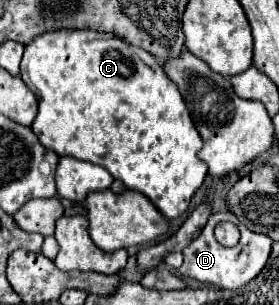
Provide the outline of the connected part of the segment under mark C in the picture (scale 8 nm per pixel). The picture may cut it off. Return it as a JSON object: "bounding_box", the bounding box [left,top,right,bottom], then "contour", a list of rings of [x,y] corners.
{"bounding_box":[20,31,208,219],"contour":[[[54,31],[38,35],[26,45],[20,77],[38,95],[38,115],[32,131],[44,147],[58,155],[70,155],[104,167],[128,189],[144,193],[168,219],[176,219],[186,211],[192,195],[206,179],[208,167],[196,157],[202,139],[176,83],[168,79],[162,61],[114,35],[98,37],[92,31]]]}

